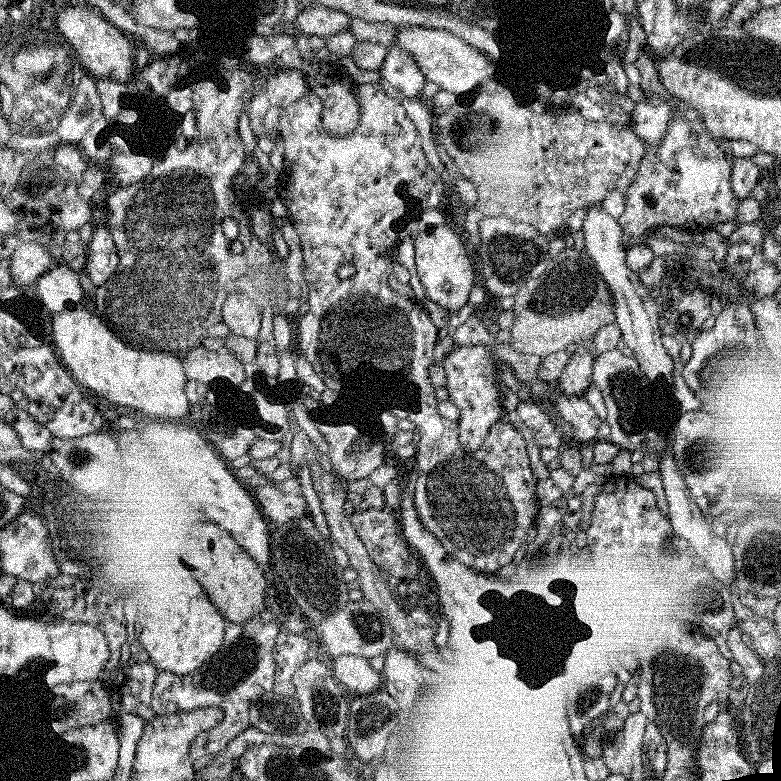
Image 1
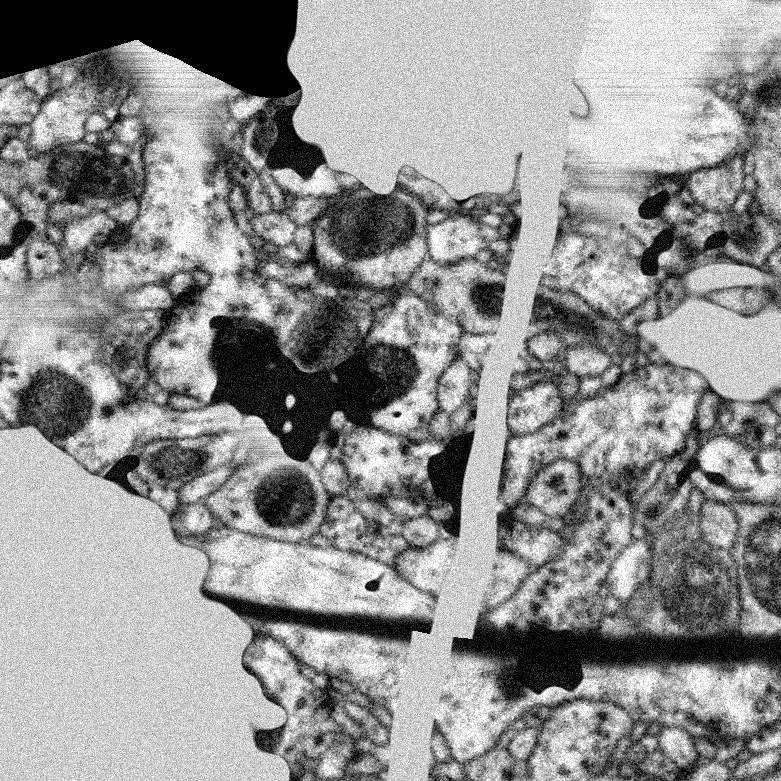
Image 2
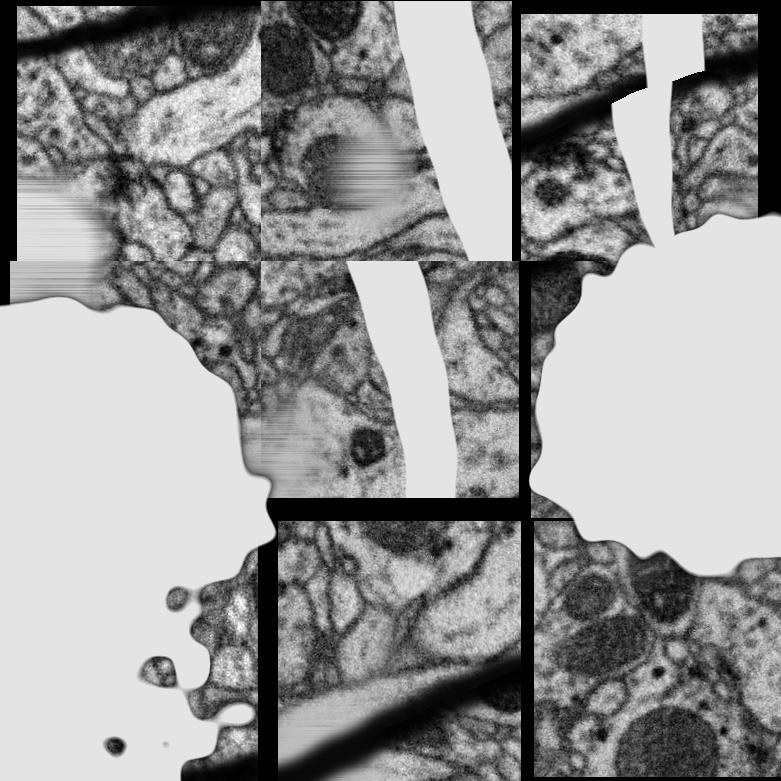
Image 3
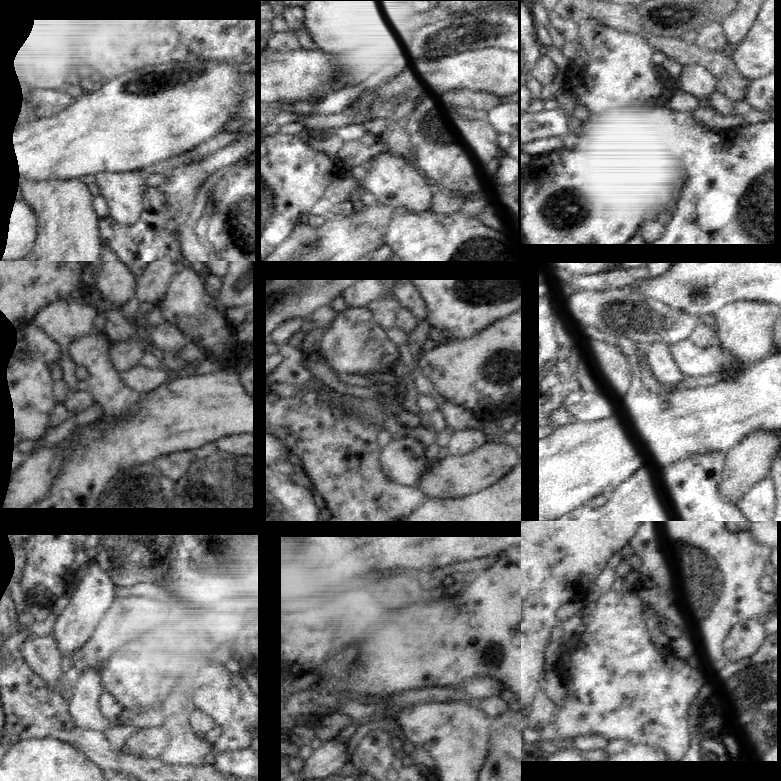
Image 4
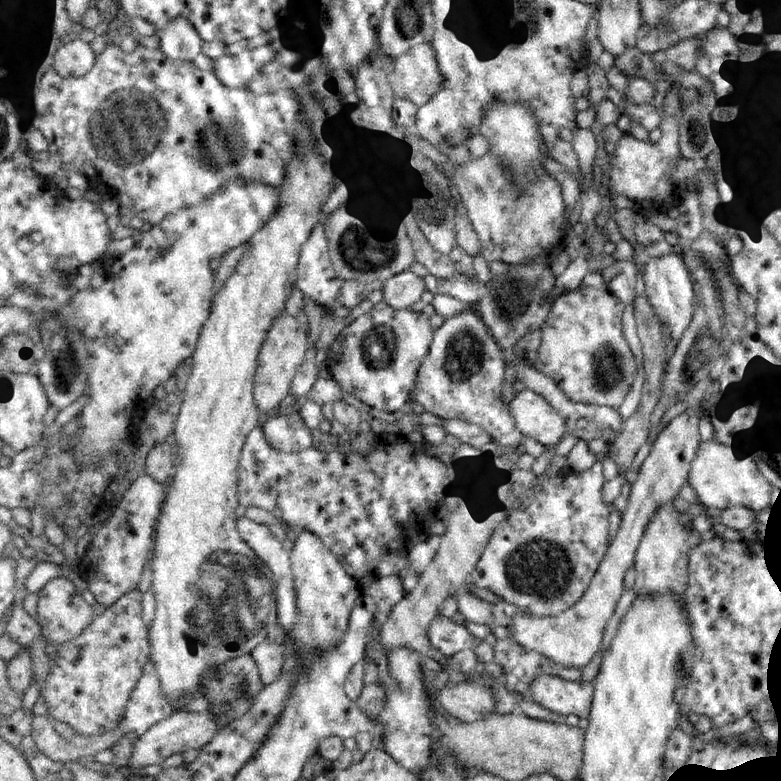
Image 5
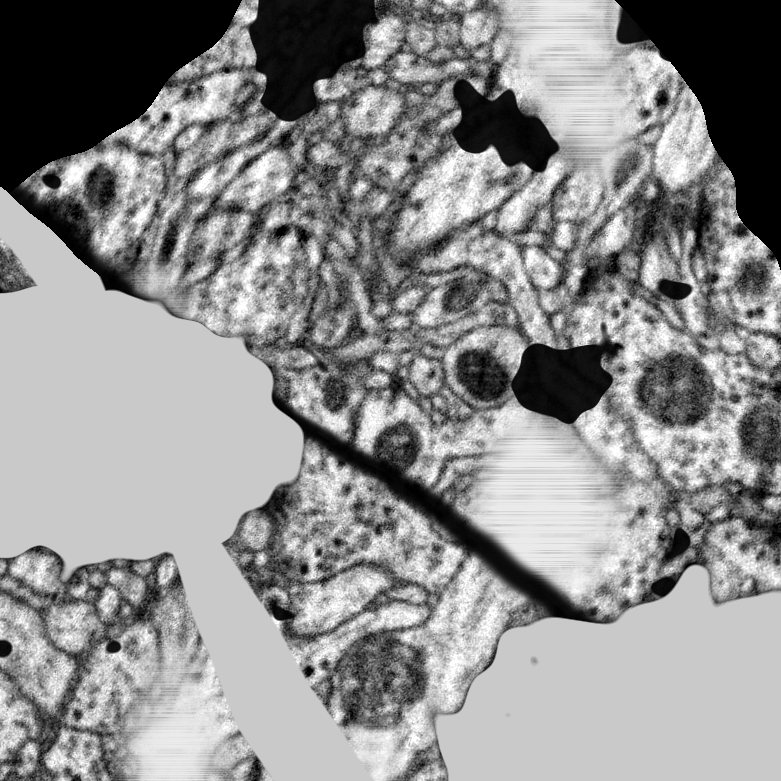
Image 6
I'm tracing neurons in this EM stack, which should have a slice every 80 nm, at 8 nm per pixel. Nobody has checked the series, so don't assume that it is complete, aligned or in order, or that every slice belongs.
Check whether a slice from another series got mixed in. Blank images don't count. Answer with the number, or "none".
1

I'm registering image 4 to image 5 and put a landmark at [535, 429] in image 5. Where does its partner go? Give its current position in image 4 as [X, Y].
[394, 196]

